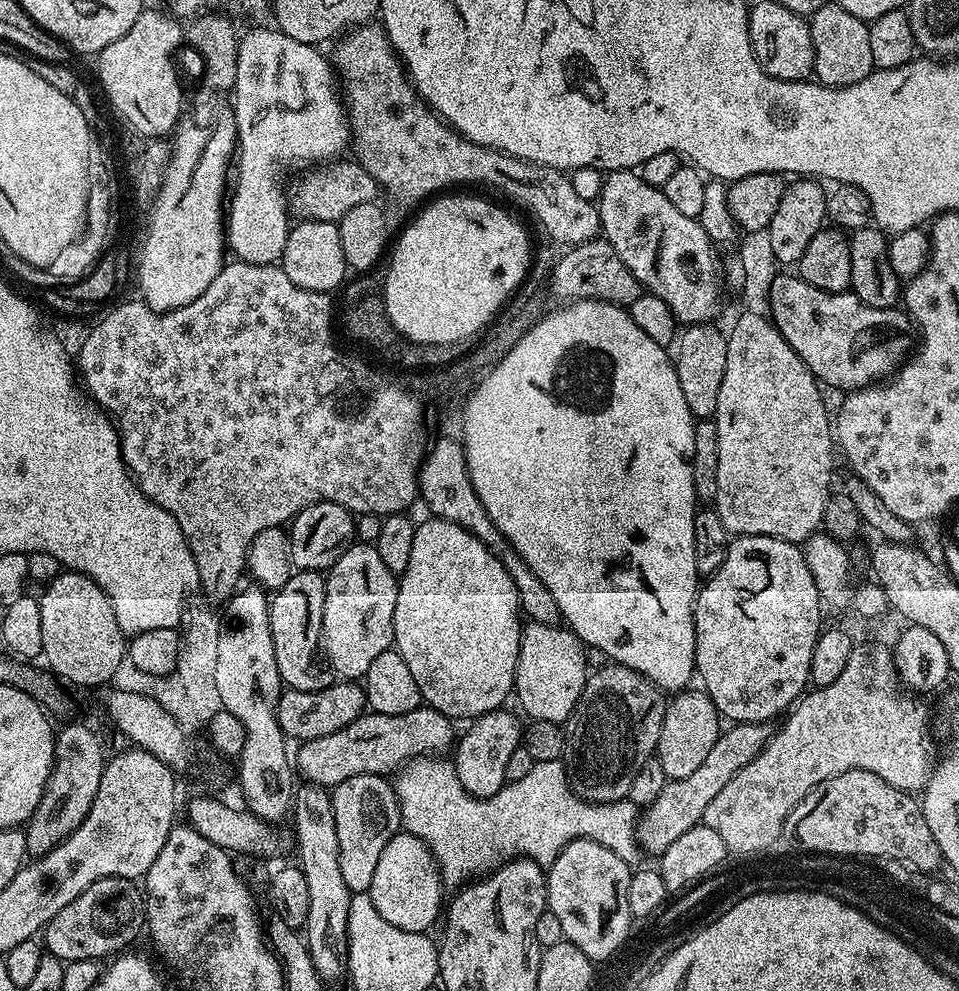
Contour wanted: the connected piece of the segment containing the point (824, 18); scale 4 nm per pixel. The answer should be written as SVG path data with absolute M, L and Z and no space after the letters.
M825 2L817 12L812 13L808 25L810 26L810 38L814 42L814 76L824 87L845 88L854 82L862 82L862 78L866 78L874 71L872 67L874 58L870 55L869 21L854 18L850 10L842 10L842 6L834 2Z

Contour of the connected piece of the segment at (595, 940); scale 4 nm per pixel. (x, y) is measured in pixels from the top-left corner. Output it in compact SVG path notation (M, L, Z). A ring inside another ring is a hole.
M572 840L554 858L554 862L547 865L546 883L548 886L547 911L554 913L562 926L563 939L570 941L582 954L586 954L592 961L611 961L617 955L617 944L628 944L628 931L634 927L630 914L630 906L626 902L626 890L630 887L633 869L629 861L618 858L614 850L606 850L599 840Z

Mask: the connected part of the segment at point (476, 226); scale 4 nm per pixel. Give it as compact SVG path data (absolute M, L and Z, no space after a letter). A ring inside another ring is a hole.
M444 196L441 200L433 199L429 208L424 208L412 220L412 225L400 236L400 241L391 249L392 261L388 264L388 273L382 276L384 290L384 309L390 318L390 322L401 332L407 340L413 340L416 344L453 344L459 340L467 341L468 336L479 333L488 328L494 317L508 304L510 297L525 283L524 275L528 272L528 232L507 212L488 200L479 200L476 196Z

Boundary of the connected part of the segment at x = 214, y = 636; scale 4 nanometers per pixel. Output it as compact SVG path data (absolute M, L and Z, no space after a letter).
M198 610L187 617L188 624L181 631L179 656L171 675L145 674L130 662L126 654L112 675L112 688L144 693L154 698L168 714L187 728L206 726L215 714L223 711L222 698L219 697L218 682L215 681L215 667L218 664L218 638L222 627L221 617L208 610Z

